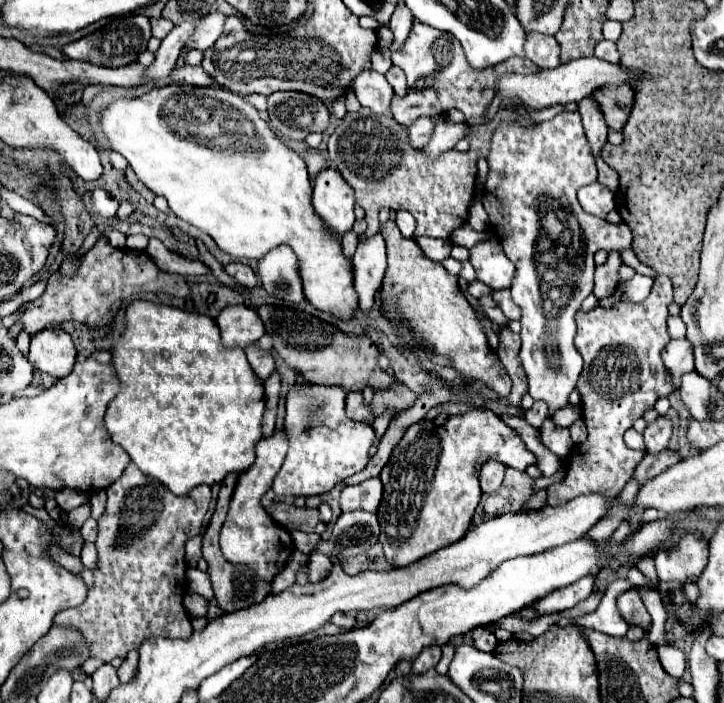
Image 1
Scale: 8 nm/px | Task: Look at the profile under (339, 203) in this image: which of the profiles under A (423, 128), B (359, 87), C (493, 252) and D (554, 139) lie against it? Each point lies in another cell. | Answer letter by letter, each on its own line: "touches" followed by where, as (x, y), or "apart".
A: apart
B: apart
C: apart
D: apart

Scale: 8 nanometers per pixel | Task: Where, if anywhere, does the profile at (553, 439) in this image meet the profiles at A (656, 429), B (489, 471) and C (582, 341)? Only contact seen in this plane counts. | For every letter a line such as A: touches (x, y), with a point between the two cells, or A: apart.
A: apart
B: apart
C: touches (570, 453)

